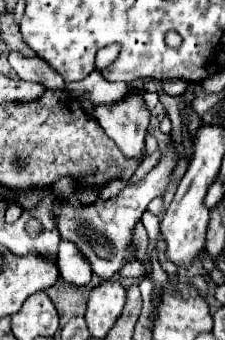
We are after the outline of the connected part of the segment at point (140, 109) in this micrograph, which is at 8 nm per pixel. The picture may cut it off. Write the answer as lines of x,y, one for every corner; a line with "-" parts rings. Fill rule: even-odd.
133,90
125,102
113,102
113,106
93,106
105,134
119,146
129,158
139,158
145,152
145,132
151,112
145,106
145,90

